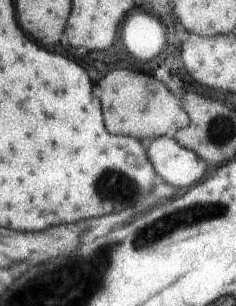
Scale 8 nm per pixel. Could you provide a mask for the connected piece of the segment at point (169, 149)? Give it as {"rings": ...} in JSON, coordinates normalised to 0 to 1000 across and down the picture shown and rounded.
{"rings":[[[725,444],[619,464],[619,497],[669,585],[750,618],[801,618],[860,585],[881,533],[767,480]]]}

